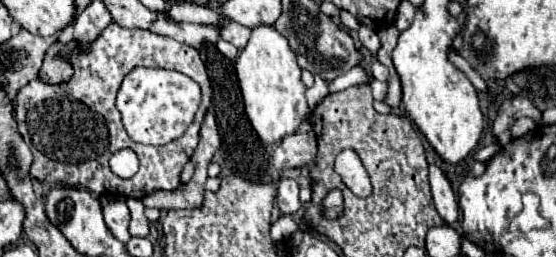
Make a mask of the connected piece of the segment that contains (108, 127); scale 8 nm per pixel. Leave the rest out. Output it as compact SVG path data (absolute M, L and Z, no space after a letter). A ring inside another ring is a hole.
M110 23L86 51L82 51L82 47L70 51L68 61L74 67L74 75L68 83L40 85L40 81L32 81L20 89L16 97L18 131L34 155L30 177L48 183L84 185L98 195L106 193L136 199L144 199L154 191L176 191L182 187L180 173L198 145L198 131L212 97L210 79L198 51L148 29L124 29ZM136 67L176 69L194 79L202 89L202 103L192 125L182 137L168 145L154 147L134 143L122 127L122 117L116 109L116 95L124 77ZM124 147L136 147L136 155L140 159L140 171L132 179L120 179L108 167L110 155Z

